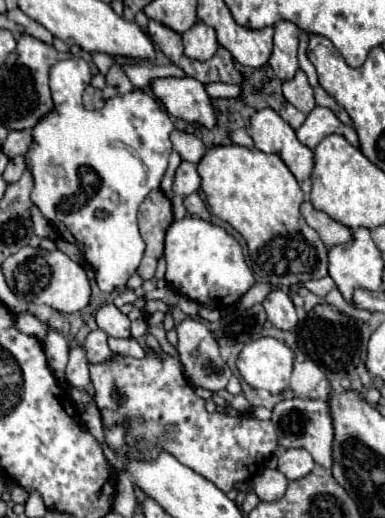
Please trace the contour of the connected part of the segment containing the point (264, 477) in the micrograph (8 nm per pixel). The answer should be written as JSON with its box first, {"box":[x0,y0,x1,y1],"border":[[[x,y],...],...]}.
{"box":[254,469,288,501],"border":[[[262,469],[262,473],[258,473],[254,479],[254,493],[260,497],[260,501],[276,501],[286,493],[288,487],[288,479],[278,473],[278,469]]]}

